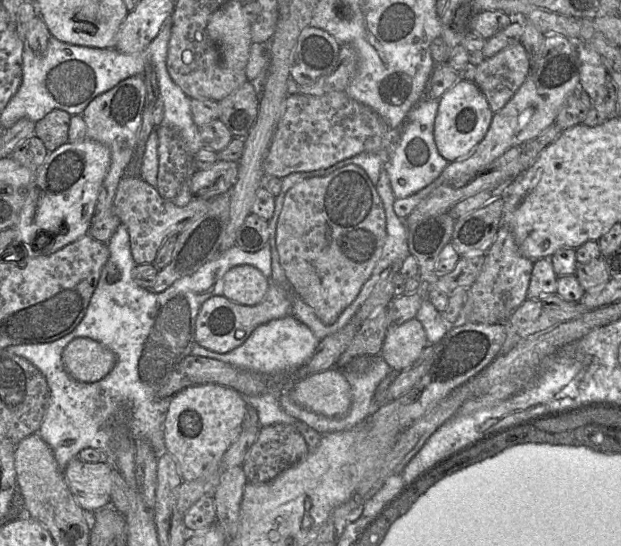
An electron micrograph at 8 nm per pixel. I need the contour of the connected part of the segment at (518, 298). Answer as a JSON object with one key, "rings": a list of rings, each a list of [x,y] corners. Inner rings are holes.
{"rings":[[[502,224],[496,238],[485,255],[482,270],[476,281],[468,288],[463,308],[457,323],[497,324],[504,323],[523,301],[527,299],[527,290],[533,269],[533,262],[520,253],[510,229]]]}

